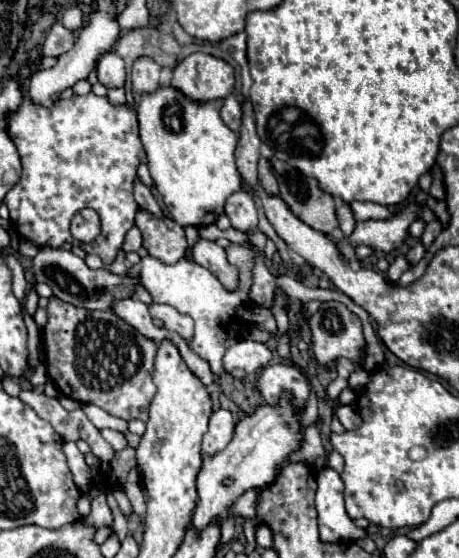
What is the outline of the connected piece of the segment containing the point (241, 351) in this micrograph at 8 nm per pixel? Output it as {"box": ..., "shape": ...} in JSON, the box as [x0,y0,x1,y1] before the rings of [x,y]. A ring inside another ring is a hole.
{"box":[224,339,272,379],"shape":[[[244,339],[240,343],[234,343],[224,353],[224,369],[234,379],[244,379],[256,369],[268,365],[270,359],[272,359],[272,353],[264,343]]]}

